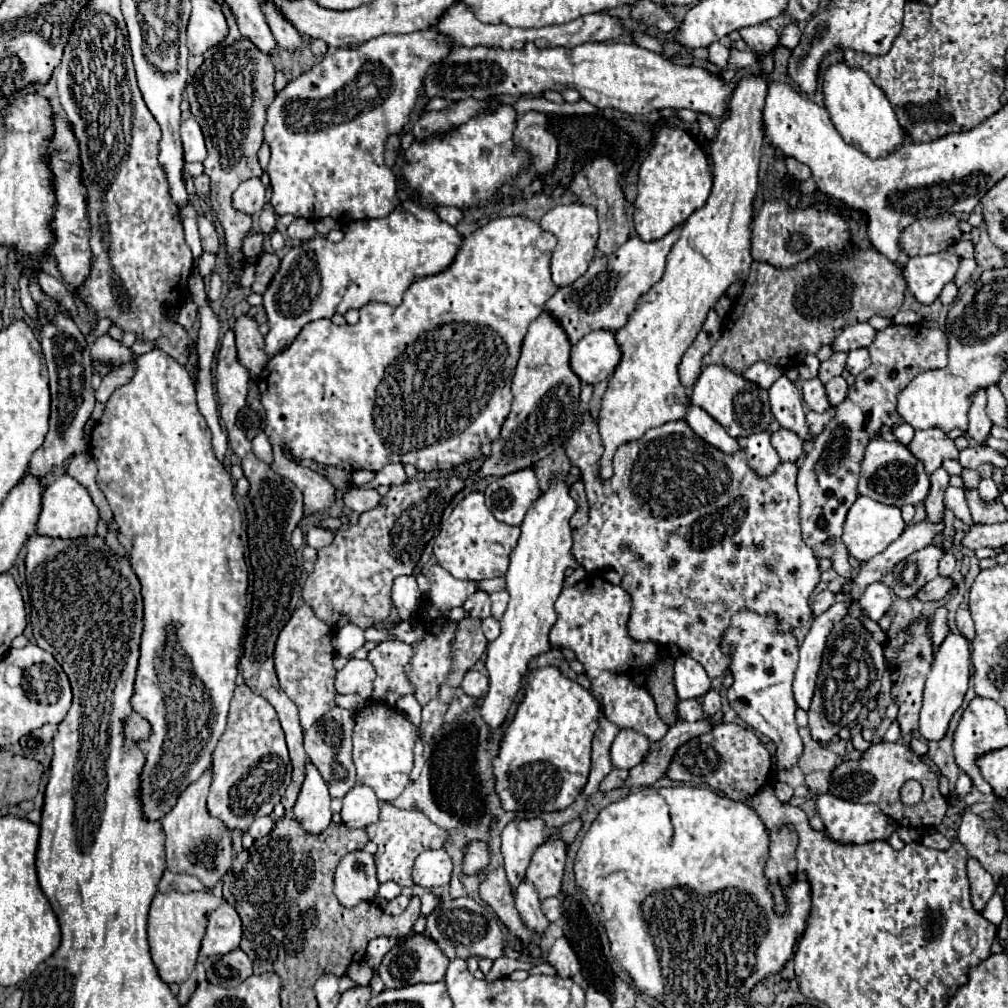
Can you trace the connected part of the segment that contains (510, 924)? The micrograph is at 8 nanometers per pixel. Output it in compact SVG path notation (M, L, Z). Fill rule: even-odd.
M503 867L491 869L485 875L485 879L479 883L479 895L497 913L497 917L507 925L507 929L511 929L523 943L531 943L535 939L535 935L523 927L517 915L515 899L511 895Z

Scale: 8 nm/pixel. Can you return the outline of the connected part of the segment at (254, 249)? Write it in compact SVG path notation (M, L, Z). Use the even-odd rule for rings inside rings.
M249 235L245 239L245 243L243 243L243 257L245 257L245 261L253 263L257 259L257 255L263 251L261 241L263 241L261 235Z

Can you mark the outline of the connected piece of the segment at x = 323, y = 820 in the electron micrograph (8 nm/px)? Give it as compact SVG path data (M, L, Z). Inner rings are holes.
M307 761L305 781L293 807L297 821L309 833L321 833L331 823L331 795L319 769Z

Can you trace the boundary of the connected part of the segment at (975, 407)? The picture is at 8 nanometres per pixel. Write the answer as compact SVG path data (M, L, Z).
M977 391L975 397L973 397L973 405L969 409L969 429L967 429L967 435L977 445L983 445L987 441L989 431L993 427L993 423L985 415L985 403L987 403L985 391Z

